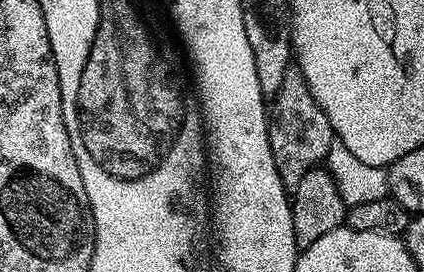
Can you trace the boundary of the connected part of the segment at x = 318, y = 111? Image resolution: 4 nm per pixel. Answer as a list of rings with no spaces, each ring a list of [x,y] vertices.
[[[296,67],[286,71],[282,86],[279,87],[276,97],[272,98],[269,138],[279,179],[289,191],[299,187],[303,175],[318,168],[324,162],[327,151],[331,151],[331,143],[335,139],[331,119],[327,119],[323,107],[315,103],[315,95],[311,95],[300,69]]]

